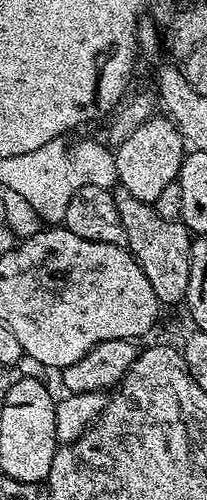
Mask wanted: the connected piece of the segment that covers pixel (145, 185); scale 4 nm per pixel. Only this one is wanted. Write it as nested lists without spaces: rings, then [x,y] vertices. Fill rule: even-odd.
[[[154,116],[141,124],[133,136],[117,146],[114,151],[118,185],[125,187],[137,200],[154,204],[157,196],[169,183],[179,177],[179,169],[185,157],[185,143],[179,129],[167,116]]]

